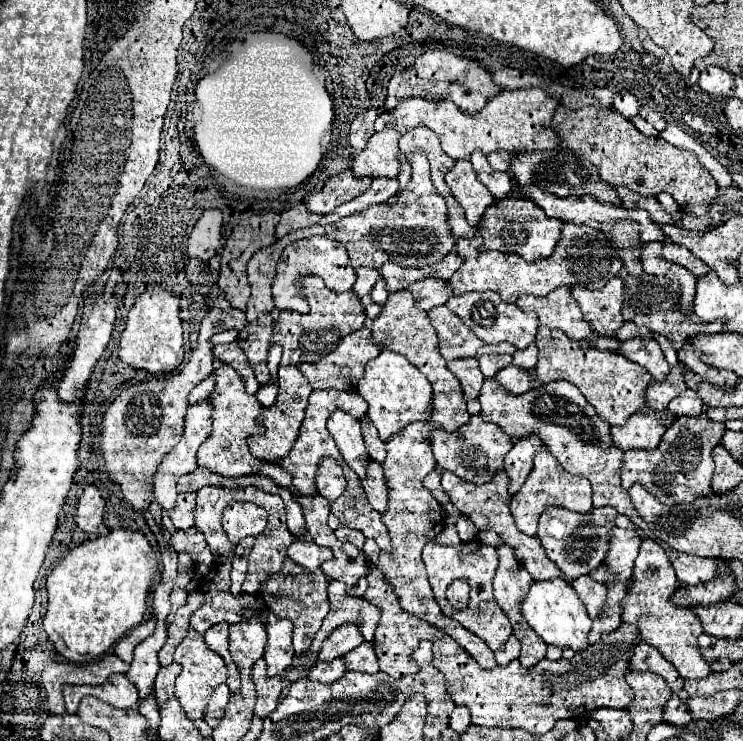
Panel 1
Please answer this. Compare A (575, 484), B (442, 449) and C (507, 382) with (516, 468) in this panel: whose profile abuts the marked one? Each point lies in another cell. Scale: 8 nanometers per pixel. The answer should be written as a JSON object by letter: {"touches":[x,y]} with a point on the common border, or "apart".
{"A":{"touches":[529,471]},"B":{"touches":[507,453]},"C":"apart"}

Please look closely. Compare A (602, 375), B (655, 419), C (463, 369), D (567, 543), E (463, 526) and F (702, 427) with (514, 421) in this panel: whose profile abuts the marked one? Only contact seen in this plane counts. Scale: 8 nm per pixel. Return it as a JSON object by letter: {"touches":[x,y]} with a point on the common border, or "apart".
{"A":{"touches":[581,394]},"B":{"touches":[613,441]},"C":{"touches":[481,387]},"D":{"touches":[608,505]},"E":"apart","F":{"touches":[620,473]}}

